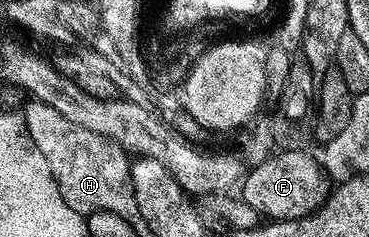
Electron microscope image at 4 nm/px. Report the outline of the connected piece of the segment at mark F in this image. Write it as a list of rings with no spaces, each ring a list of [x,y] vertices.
[[[281,150],[276,154],[258,162],[260,164],[253,171],[251,168],[245,174],[238,187],[239,198],[244,199],[246,205],[250,205],[262,217],[272,221],[305,219],[328,200],[330,180],[324,173],[321,160],[308,155],[307,150]]]

